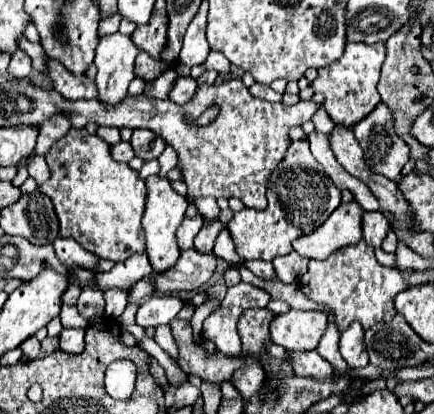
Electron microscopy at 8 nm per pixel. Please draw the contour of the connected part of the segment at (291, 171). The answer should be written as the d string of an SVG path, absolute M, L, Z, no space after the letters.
M293 141L287 149L285 159L269 177L267 199L267 209L243 209L235 213L227 225L237 253L243 261L273 261L279 255L291 253L295 239L315 231L315 227L319 227L319 223L325 223L327 215L331 215L331 211L337 209L337 205L341 203L341 191L335 187L329 175L325 175L323 167L315 161L315 157L309 151L309 143Z

